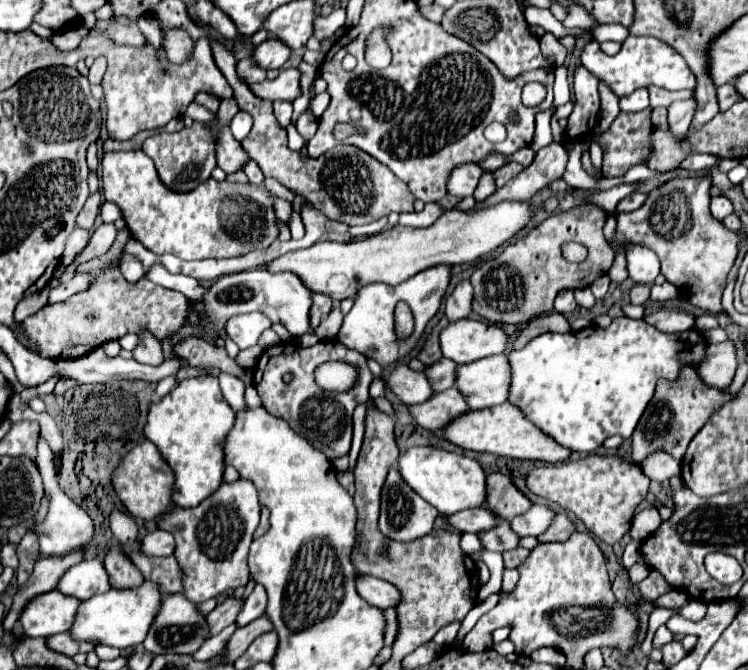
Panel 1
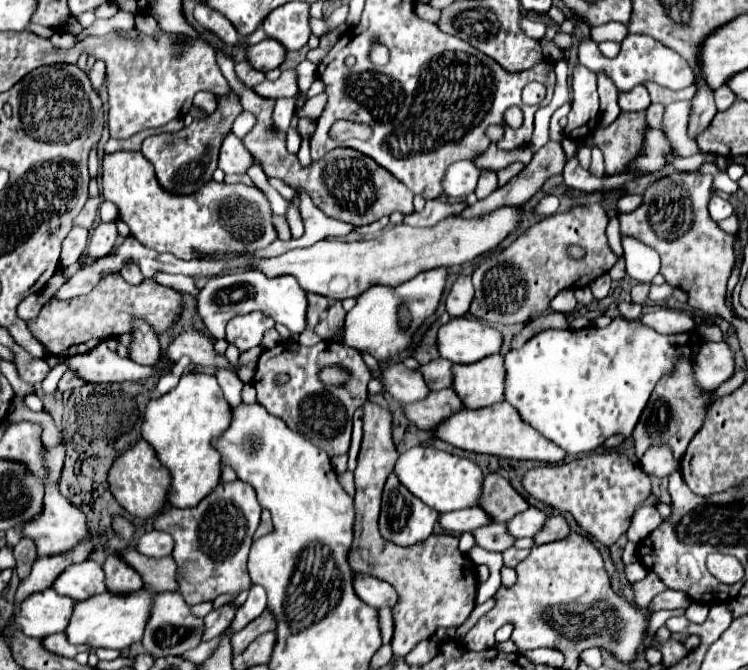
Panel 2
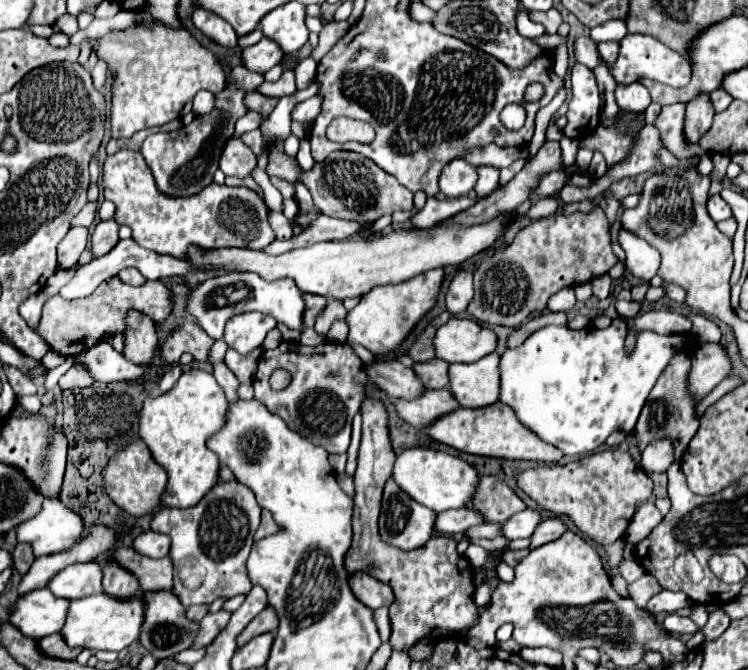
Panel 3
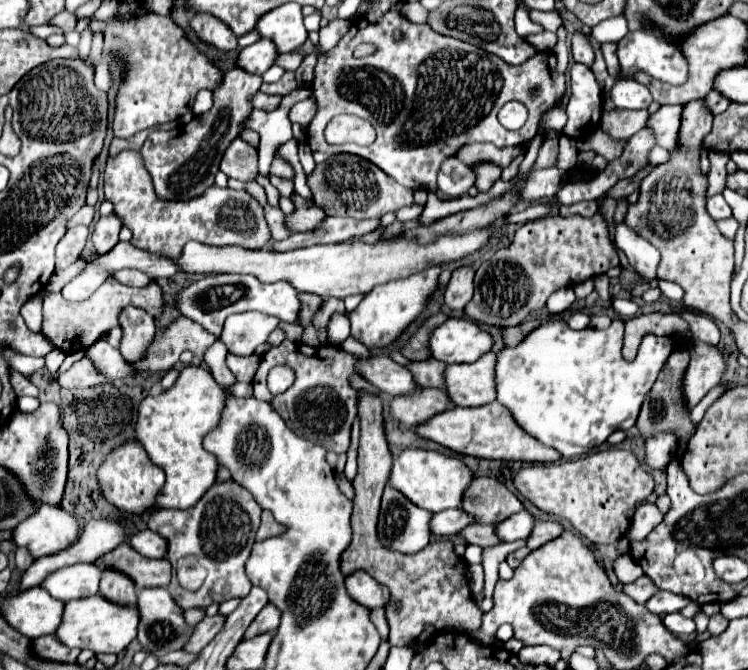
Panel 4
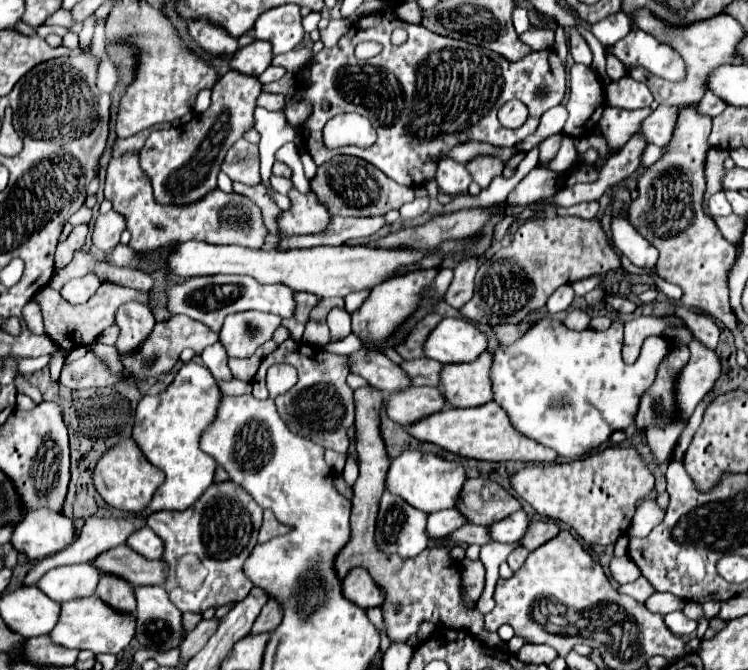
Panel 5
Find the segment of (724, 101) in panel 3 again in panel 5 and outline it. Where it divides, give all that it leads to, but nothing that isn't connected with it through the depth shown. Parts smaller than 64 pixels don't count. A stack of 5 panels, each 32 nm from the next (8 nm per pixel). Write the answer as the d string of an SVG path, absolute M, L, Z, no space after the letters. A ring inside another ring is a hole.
M706 92L704 98L698 102L698 110L700 110L702 114L710 116L710 118L718 116L724 108L726 108L726 104L722 104L722 102L712 94L712 92Z

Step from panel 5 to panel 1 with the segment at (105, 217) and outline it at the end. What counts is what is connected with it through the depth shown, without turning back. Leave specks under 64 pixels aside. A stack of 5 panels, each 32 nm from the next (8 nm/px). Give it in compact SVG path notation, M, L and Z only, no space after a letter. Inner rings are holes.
M100 224L96 228L96 232L92 232L92 238L90 238L88 246L82 250L80 260L82 262L88 262L92 258L98 258L98 256L106 254L110 250L116 234L118 234L118 230L116 230L114 224Z

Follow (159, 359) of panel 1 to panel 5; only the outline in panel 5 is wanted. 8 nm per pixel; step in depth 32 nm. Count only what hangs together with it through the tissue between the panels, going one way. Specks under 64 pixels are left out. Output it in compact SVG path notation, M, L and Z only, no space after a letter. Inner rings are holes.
M128 302L118 308L116 312L116 326L120 328L120 336L116 340L116 350L120 354L124 352L134 352L138 344L142 344L142 338L146 338L156 320L150 308L142 302Z

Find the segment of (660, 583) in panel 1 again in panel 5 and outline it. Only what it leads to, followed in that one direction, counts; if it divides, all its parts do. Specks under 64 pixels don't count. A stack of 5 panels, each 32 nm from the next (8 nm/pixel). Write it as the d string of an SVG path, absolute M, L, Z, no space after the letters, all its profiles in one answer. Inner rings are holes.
M640 576L636 582L630 582L630 584L626 584L626 586L620 586L618 592L632 596L636 602L646 602L646 598L654 594L654 588L650 588L648 580Z

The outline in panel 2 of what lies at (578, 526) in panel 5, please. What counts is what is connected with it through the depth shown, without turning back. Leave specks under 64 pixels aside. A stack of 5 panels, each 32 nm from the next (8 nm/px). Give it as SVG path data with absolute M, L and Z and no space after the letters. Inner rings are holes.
M622 452L590 454L566 464L532 468L522 478L522 486L530 496L558 512L570 512L578 526L604 546L612 546L626 534L634 510L652 494L650 484L650 476Z

